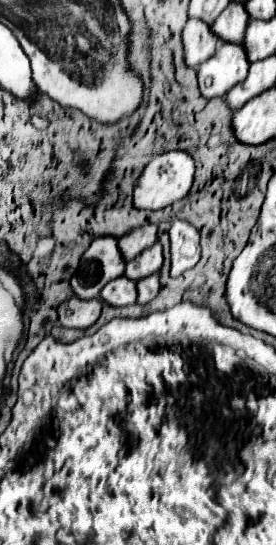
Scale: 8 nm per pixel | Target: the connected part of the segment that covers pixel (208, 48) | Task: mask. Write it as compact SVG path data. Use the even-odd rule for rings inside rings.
M188 19L182 29L182 47L184 47L184 61L190 67L198 67L210 55L214 55L218 47L218 37L210 33L210 27L202 21Z

